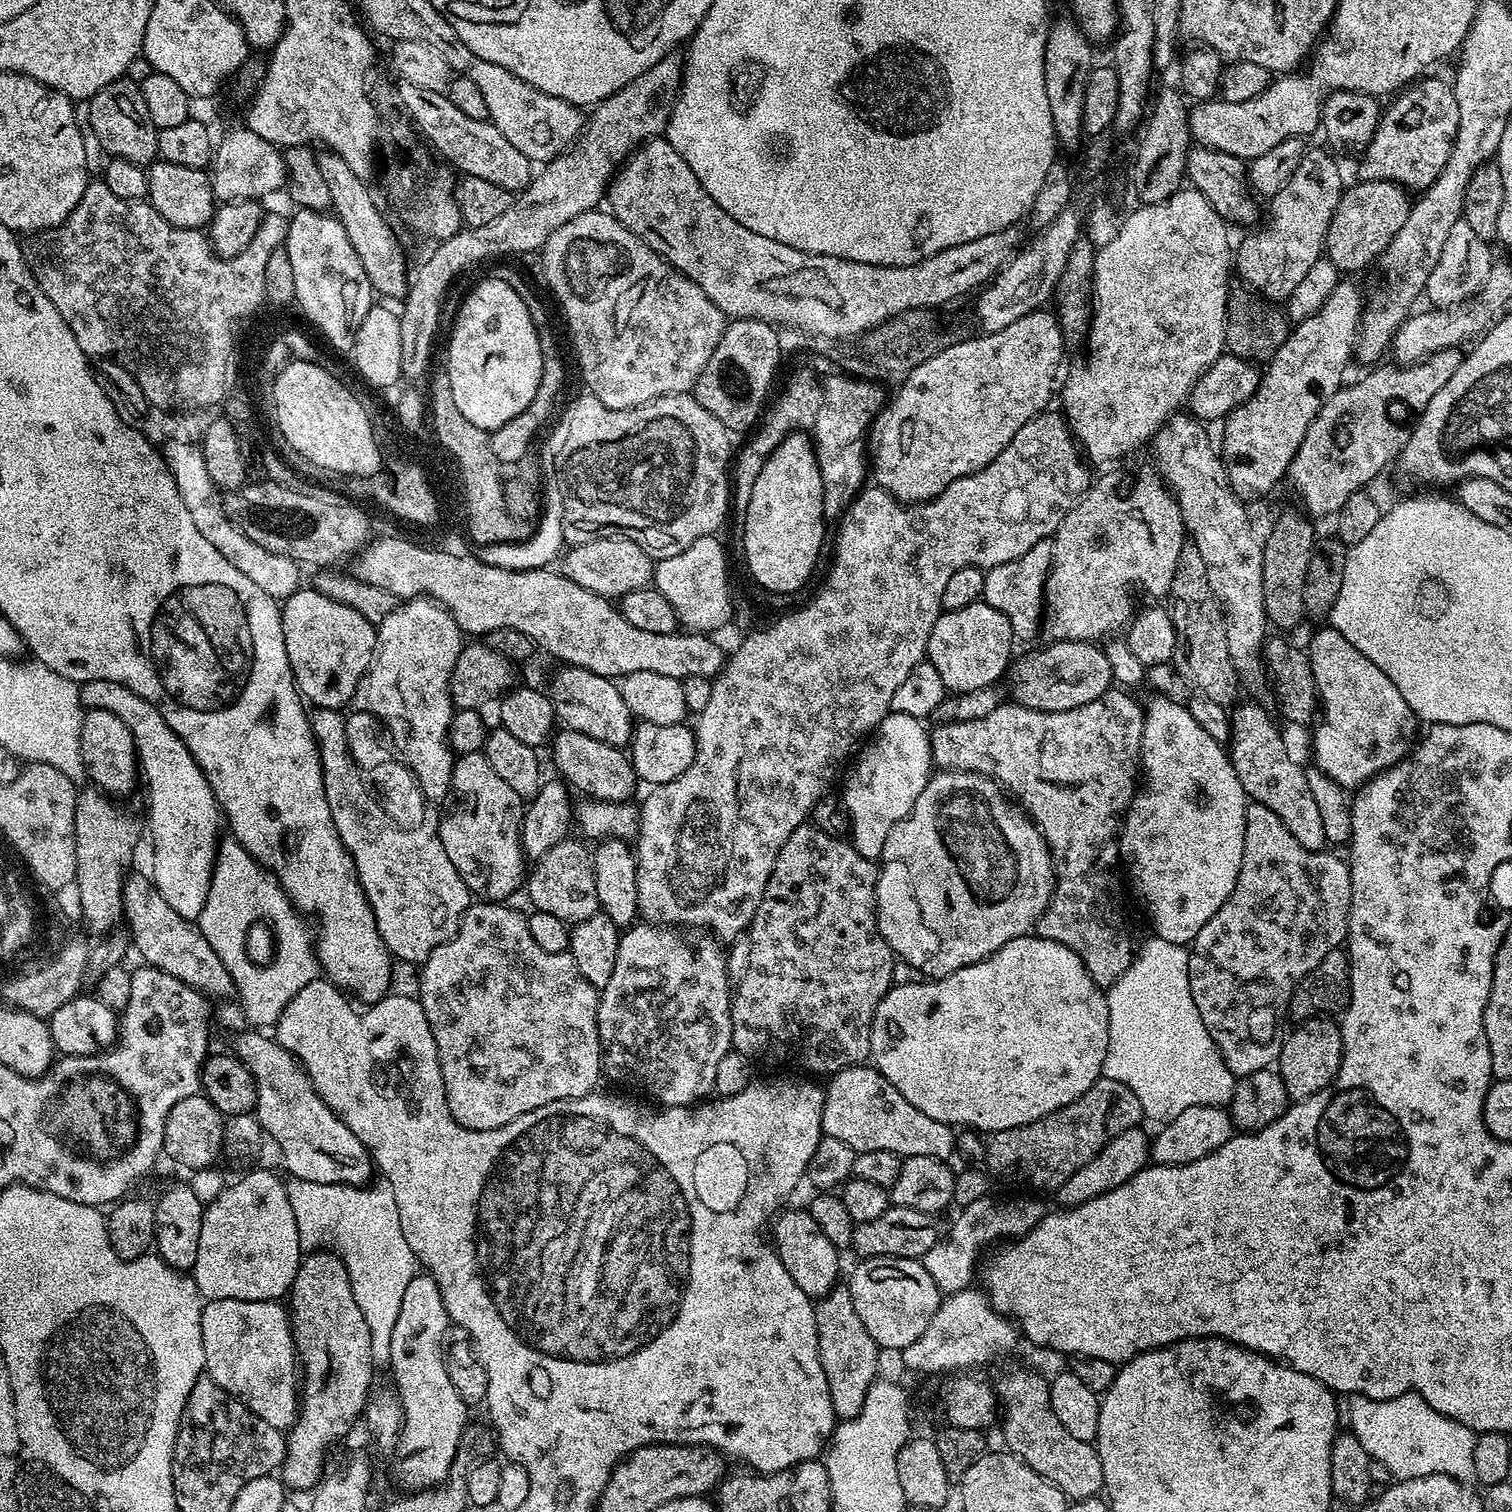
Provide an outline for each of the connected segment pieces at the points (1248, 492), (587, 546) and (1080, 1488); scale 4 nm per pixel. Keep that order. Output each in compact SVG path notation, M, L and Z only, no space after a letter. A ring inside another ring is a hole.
M1344 278L1338 286L1334 286L1334 294L1330 294L1330 298L1326 298L1326 302L1322 306L1322 310L1318 310L1314 314L1310 314L1310 318L1299 321L1289 331L1286 342L1282 342L1282 346L1274 353L1272 359L1267 361L1266 367L1263 369L1260 377L1260 386L1256 393L1248 401L1242 405L1238 405L1226 419L1223 421L1223 443L1222 452L1226 457L1226 463L1228 466L1228 481L1230 486L1234 490L1234 494L1245 502L1251 502L1256 500L1259 496L1264 496L1267 492L1272 492L1276 488L1276 483L1281 479L1282 481L1287 477L1288 469L1291 466L1292 459L1298 454L1298 450L1302 446L1302 438L1306 438L1306 430L1310 426L1310 422L1314 422L1314 418L1320 413L1320 408L1334 393L1340 391L1342 385L1345 383L1344 371L1348 368L1348 363L1353 363L1354 353L1356 351L1356 333L1360 331L1360 314L1364 311L1366 303L1365 297L1360 297L1360 288L1356 284L1351 284L1351 279Z
M588 538L585 541L563 553L562 574L570 578L570 582L578 582L578 586L599 596L619 598L645 587L653 579L654 561L642 546L619 538Z
M1028 1368L1004 1372L994 1381L996 1399L1002 1405L1003 1447L1030 1466L1030 1470L1058 1486L1058 1490L1062 1490L1069 1501L1101 1495L1104 1492L1104 1475L1096 1445L1073 1438L1066 1431L1066 1426L1058 1422L1058 1414L1054 1414L1050 1406L1048 1386L1047 1379L1043 1380L1038 1373Z

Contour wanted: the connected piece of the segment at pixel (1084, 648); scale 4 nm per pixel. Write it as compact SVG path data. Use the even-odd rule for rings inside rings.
M1055 640L1045 644L1045 648L1011 665L1007 680L1015 703L1039 712L1065 712L1102 698L1113 687L1110 662L1103 647L1086 640Z

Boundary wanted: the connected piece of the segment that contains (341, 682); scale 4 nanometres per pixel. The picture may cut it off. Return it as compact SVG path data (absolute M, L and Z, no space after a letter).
M311 586L301 587L283 601L280 617L286 658L290 658L292 679L301 697L316 708L343 709L343 704L351 701L358 682L372 665L377 625L366 622L358 610L334 602L334 598L326 598L326 594Z

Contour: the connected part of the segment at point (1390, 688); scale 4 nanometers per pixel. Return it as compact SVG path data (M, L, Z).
M1325 626L1318 629L1312 641L1306 645L1306 651L1316 683L1319 708L1316 733L1312 736L1312 748L1316 751L1315 767L1320 768L1343 789L1359 789L1360 785L1367 784L1384 769L1392 768L1412 751L1418 736L1418 717L1412 713L1410 706L1406 706L1406 698L1398 694L1398 686L1394 686L1394 682L1390 682L1390 678L1386 678L1386 674L1382 674L1382 670L1378 670L1378 666L1374 666L1366 654L1350 646L1350 642L1342 638L1337 628Z

